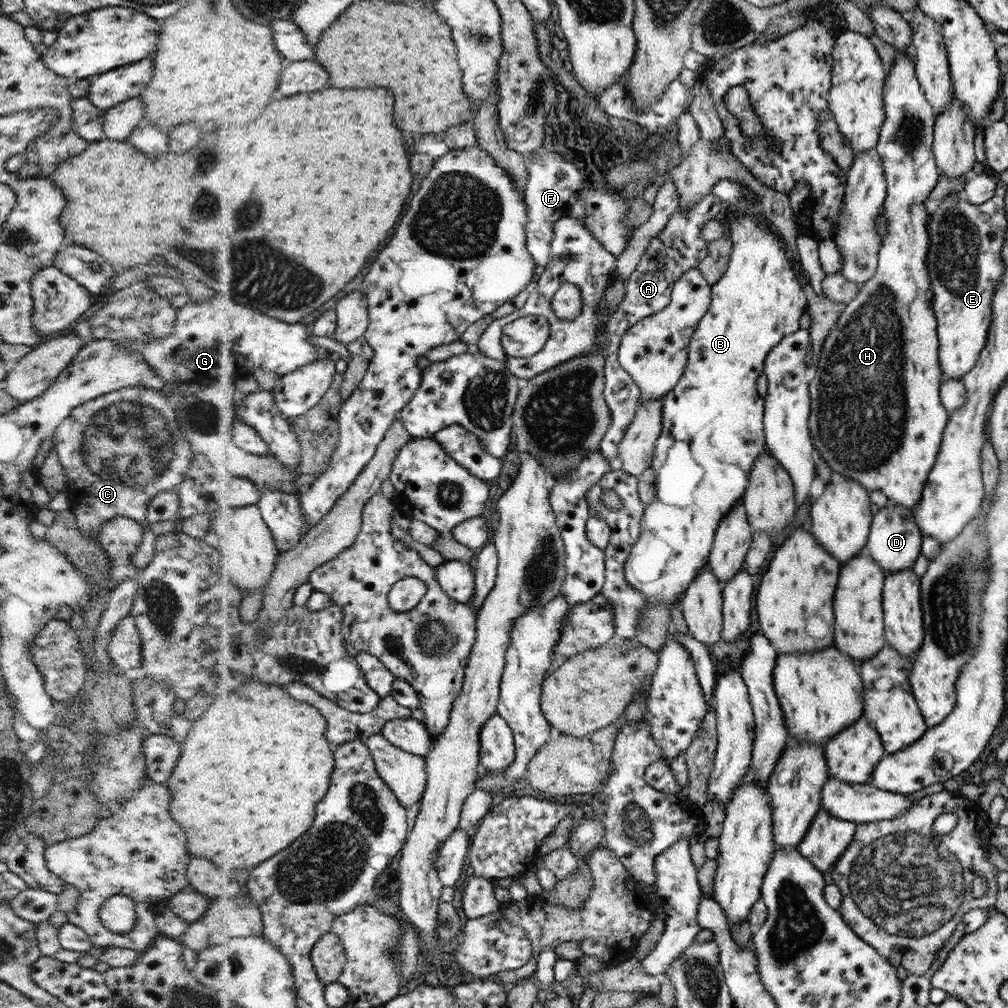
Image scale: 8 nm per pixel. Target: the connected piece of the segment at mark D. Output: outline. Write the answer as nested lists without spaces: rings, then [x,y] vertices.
[[[889,502],[875,514],[871,536],[868,539],[868,554],[887,573],[901,571],[913,566],[922,550],[923,532],[917,527],[917,520],[912,509],[904,505]]]

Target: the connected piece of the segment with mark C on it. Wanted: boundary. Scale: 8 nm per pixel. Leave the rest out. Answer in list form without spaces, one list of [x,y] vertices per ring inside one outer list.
[[[127,386],[97,397],[72,410],[54,433],[54,448],[60,464],[71,480],[66,492],[70,509],[74,509],[79,529],[92,540],[97,540],[100,527],[107,520],[128,517],[141,524],[143,539],[133,556],[134,564],[141,570],[150,564],[155,553],[155,538],[147,521],[148,503],[159,492],[175,490],[187,475],[192,457],[190,443],[177,421],[177,409],[168,401],[168,395],[150,391],[141,386]]]

